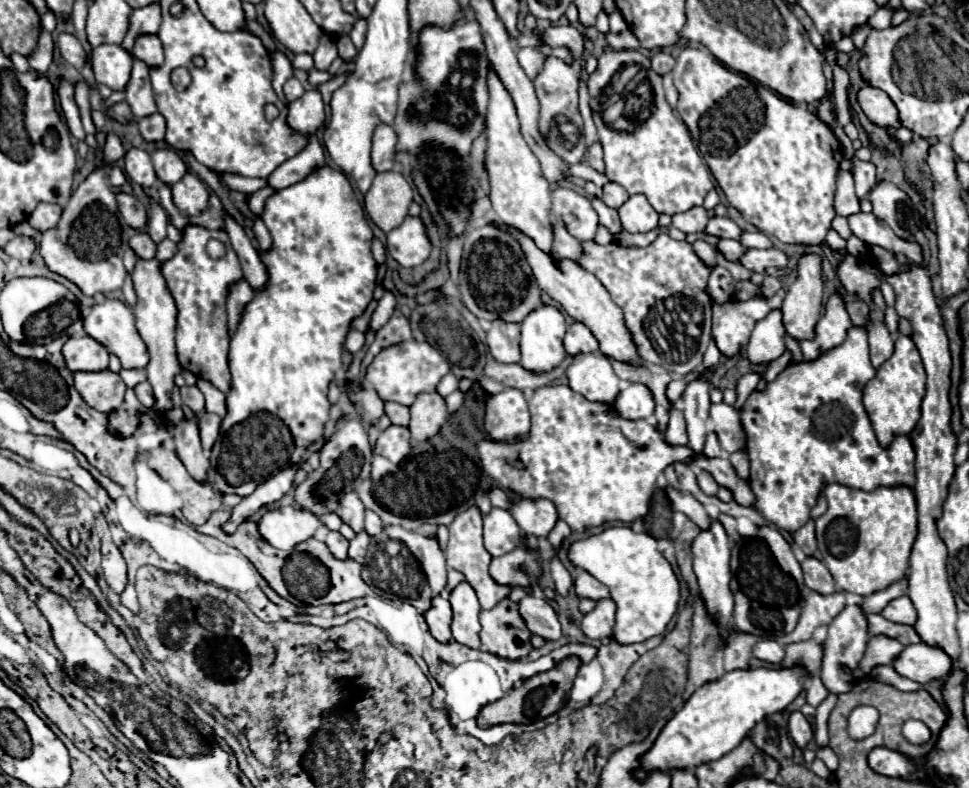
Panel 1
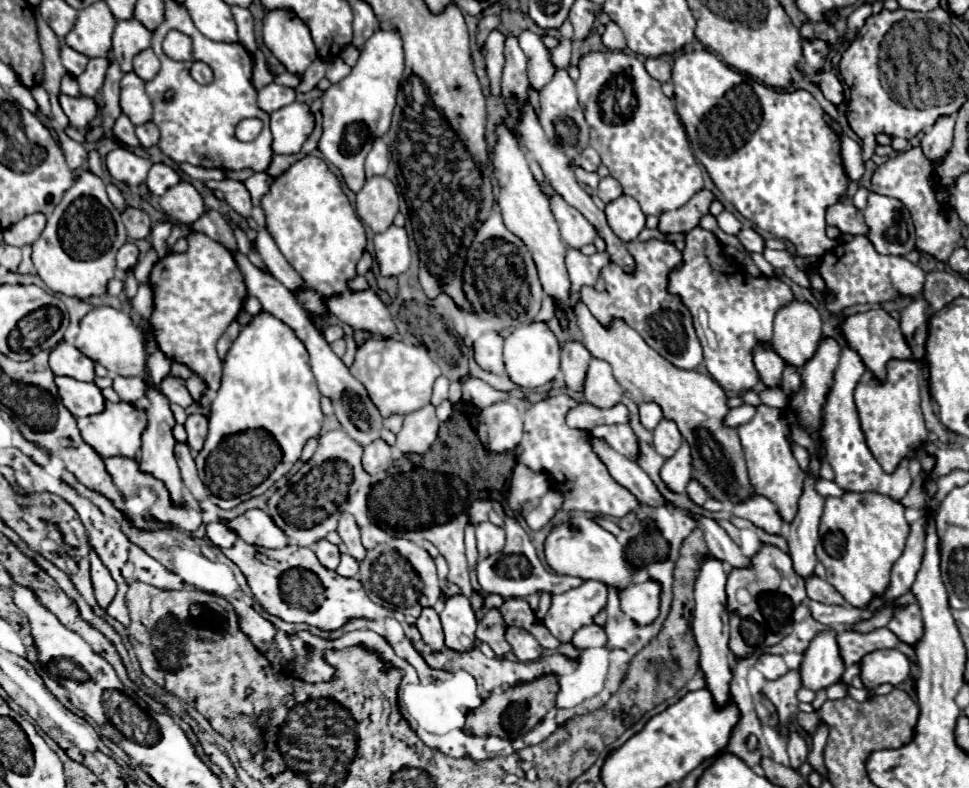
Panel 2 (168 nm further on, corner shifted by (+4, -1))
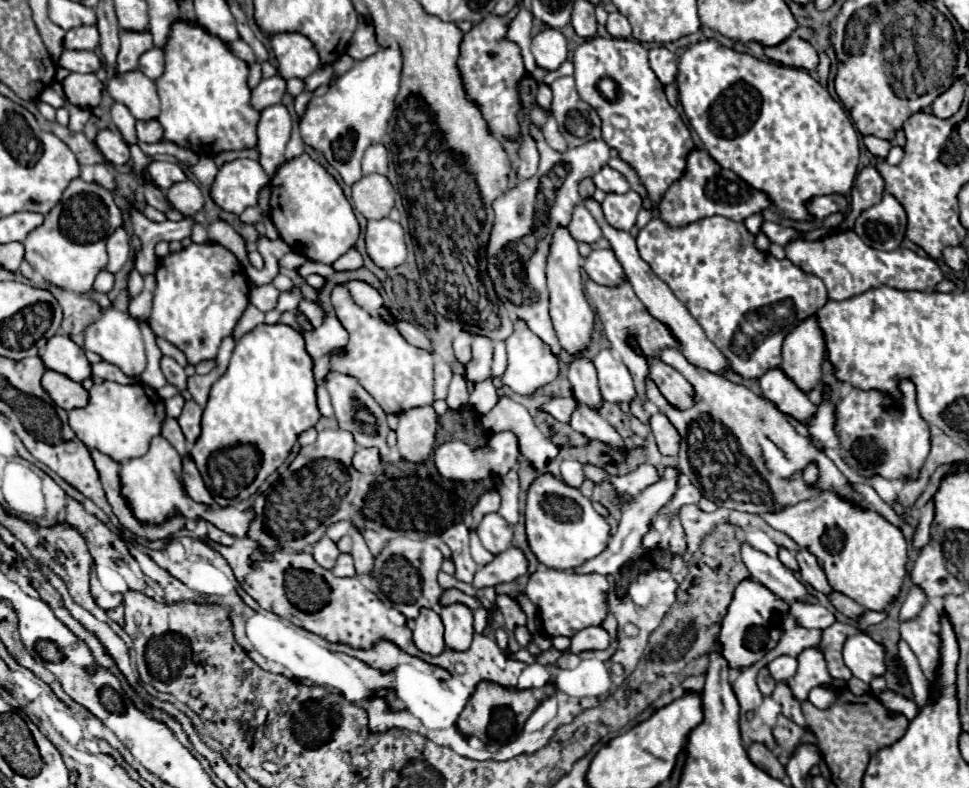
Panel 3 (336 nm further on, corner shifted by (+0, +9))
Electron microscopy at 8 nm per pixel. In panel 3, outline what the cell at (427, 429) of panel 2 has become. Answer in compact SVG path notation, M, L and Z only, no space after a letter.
M432 406L412 408L402 412L396 428L398 452L404 460L422 464L434 448L434 434L438 428L438 418Z

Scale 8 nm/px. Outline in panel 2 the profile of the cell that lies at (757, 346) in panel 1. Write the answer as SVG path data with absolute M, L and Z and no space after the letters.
M758 342L756 348L752 350L752 358L754 358L754 366L760 374L760 380L766 386L780 386L784 360L772 350L772 346L768 346L764 342Z

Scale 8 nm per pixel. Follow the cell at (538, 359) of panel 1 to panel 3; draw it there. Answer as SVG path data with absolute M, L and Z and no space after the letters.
M514 330L512 336L506 340L508 350L508 366L504 370L502 382L520 396L530 396L544 384L552 382L558 376L558 358L550 352L550 348L530 330Z

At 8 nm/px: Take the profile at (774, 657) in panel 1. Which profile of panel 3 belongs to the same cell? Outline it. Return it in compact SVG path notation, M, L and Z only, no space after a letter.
M778 656L776 660L772 660L768 664L768 670L770 670L770 674L772 674L772 678L776 682L780 682L780 680L788 682L796 674L796 666L798 666L796 658L792 658L792 656Z

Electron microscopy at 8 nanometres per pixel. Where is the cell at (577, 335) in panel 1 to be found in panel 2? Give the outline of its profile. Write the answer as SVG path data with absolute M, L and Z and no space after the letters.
M566 342L562 348L560 368L570 390L582 390L584 376L588 370L588 362L592 360L590 352L582 342Z

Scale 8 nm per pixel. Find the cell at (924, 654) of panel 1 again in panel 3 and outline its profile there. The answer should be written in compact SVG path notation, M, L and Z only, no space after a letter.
M864 632L856 636L848 636L848 640L844 642L842 656L850 672L864 682L870 682L872 678L882 676L888 668L888 658L882 644L874 642Z

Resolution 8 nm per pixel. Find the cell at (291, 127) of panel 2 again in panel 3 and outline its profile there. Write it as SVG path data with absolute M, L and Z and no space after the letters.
M282 104L266 108L260 112L260 120L256 126L256 152L258 162L268 172L268 178L276 174L276 170L286 162L284 148L290 140L292 118Z

